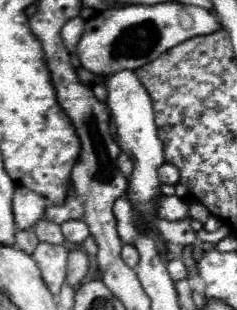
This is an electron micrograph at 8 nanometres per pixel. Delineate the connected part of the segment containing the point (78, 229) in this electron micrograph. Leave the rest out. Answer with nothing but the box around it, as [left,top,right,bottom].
[61,220,89,244]

